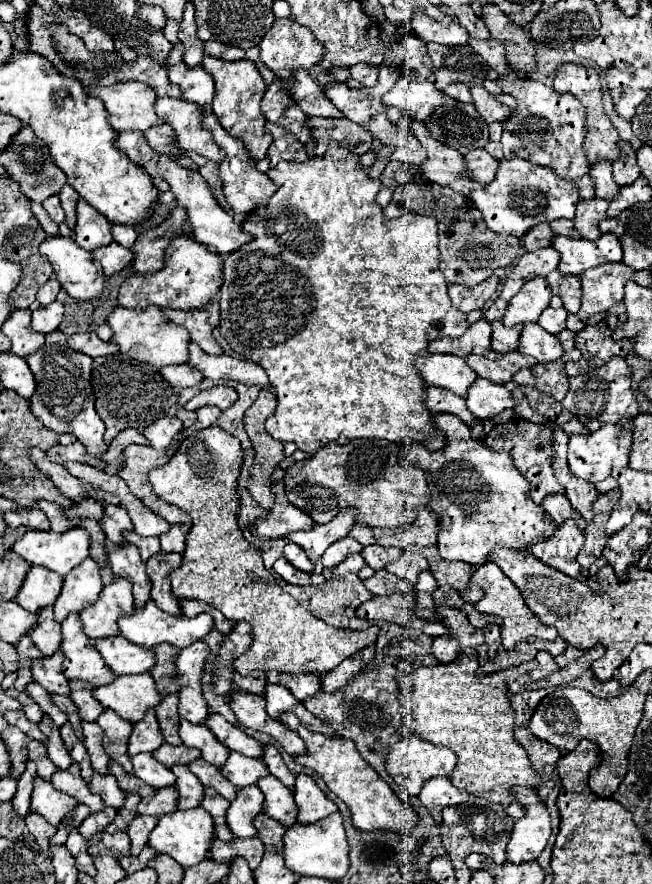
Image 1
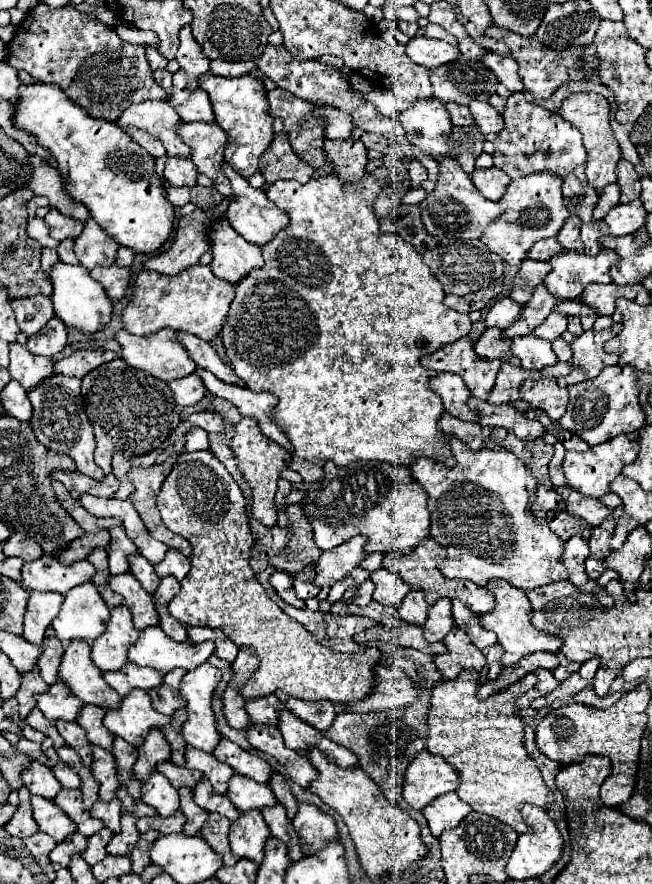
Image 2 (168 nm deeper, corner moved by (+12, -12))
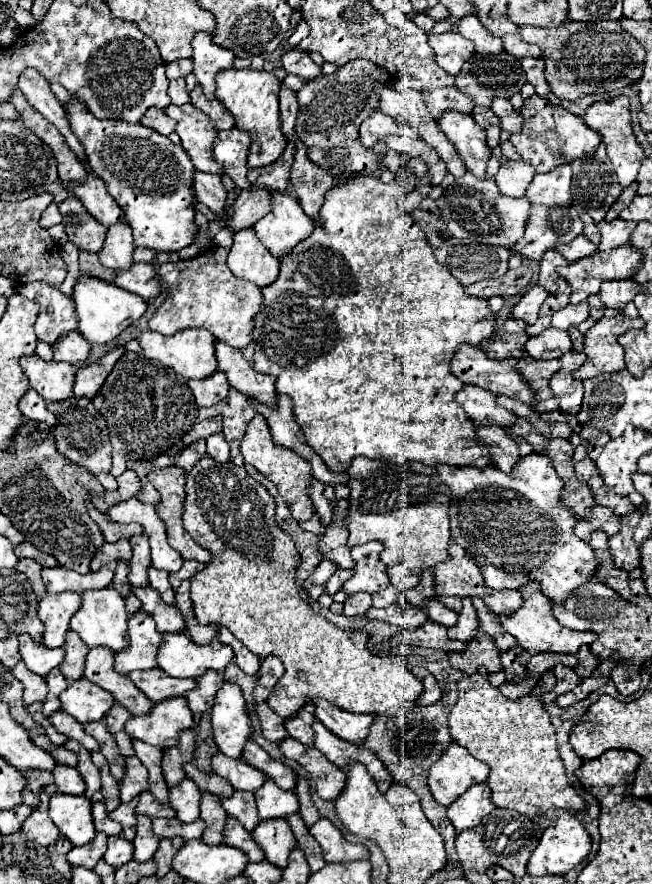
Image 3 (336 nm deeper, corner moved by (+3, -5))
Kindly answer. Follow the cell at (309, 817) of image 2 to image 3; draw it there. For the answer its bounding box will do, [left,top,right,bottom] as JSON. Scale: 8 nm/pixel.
[309,818,369,862]

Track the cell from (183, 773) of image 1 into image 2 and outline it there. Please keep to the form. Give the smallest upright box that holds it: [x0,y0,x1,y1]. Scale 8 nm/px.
[178,787,208,837]

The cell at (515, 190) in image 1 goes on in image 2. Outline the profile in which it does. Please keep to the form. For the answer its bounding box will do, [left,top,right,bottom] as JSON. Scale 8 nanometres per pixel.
[480,171,570,265]

